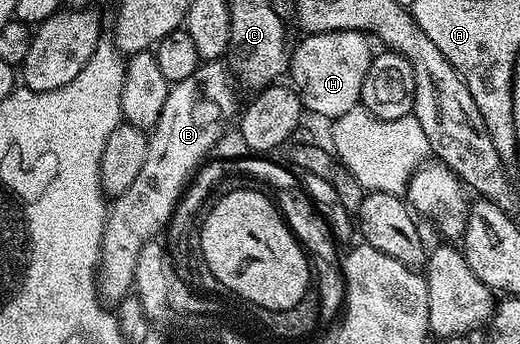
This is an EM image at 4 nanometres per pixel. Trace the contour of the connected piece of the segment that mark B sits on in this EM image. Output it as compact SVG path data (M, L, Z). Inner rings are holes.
M223 61L203 63L194 76L186 76L186 80L171 83L166 104L162 104L156 125L148 134L146 160L134 184L130 184L126 192L115 195L104 222L98 290L105 303L119 304L133 293L134 264L138 262L138 252L144 243L153 241L159 235L156 234L159 230L161 233L167 227L194 172L211 155L208 153L223 136L228 121L231 118L233 121L238 110L235 89L234 75Z

